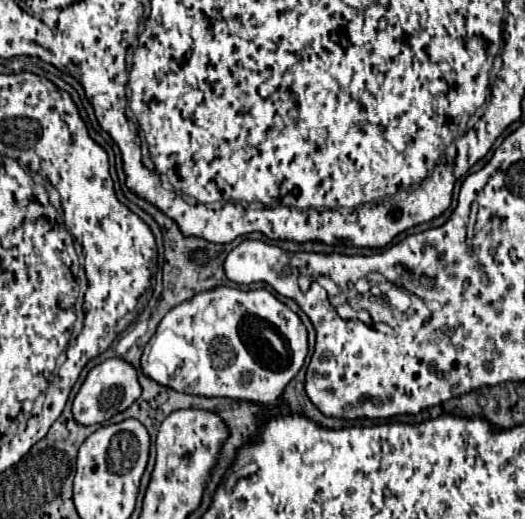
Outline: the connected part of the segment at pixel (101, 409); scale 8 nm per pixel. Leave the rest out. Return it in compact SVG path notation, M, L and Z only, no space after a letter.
M110 358L104 360L102 364L94 366L86 380L82 382L74 402L72 402L72 414L74 420L82 426L92 426L92 424L102 424L110 418L114 418L118 412L124 412L138 396L140 396L140 384L136 378L136 370L124 362L122 358Z

